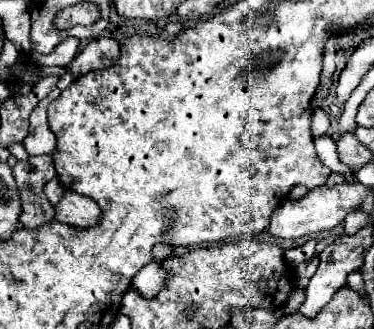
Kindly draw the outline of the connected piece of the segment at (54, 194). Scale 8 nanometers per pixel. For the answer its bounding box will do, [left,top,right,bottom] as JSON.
[44,179,64,205]

